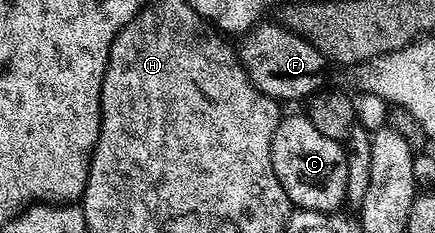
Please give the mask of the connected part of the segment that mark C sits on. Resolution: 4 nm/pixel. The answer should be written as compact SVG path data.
M285 115L276 128L272 139L272 165L282 190L286 190L289 201L297 209L306 212L335 213L339 204L345 203L346 154L341 141L326 138L314 127L307 115Z

